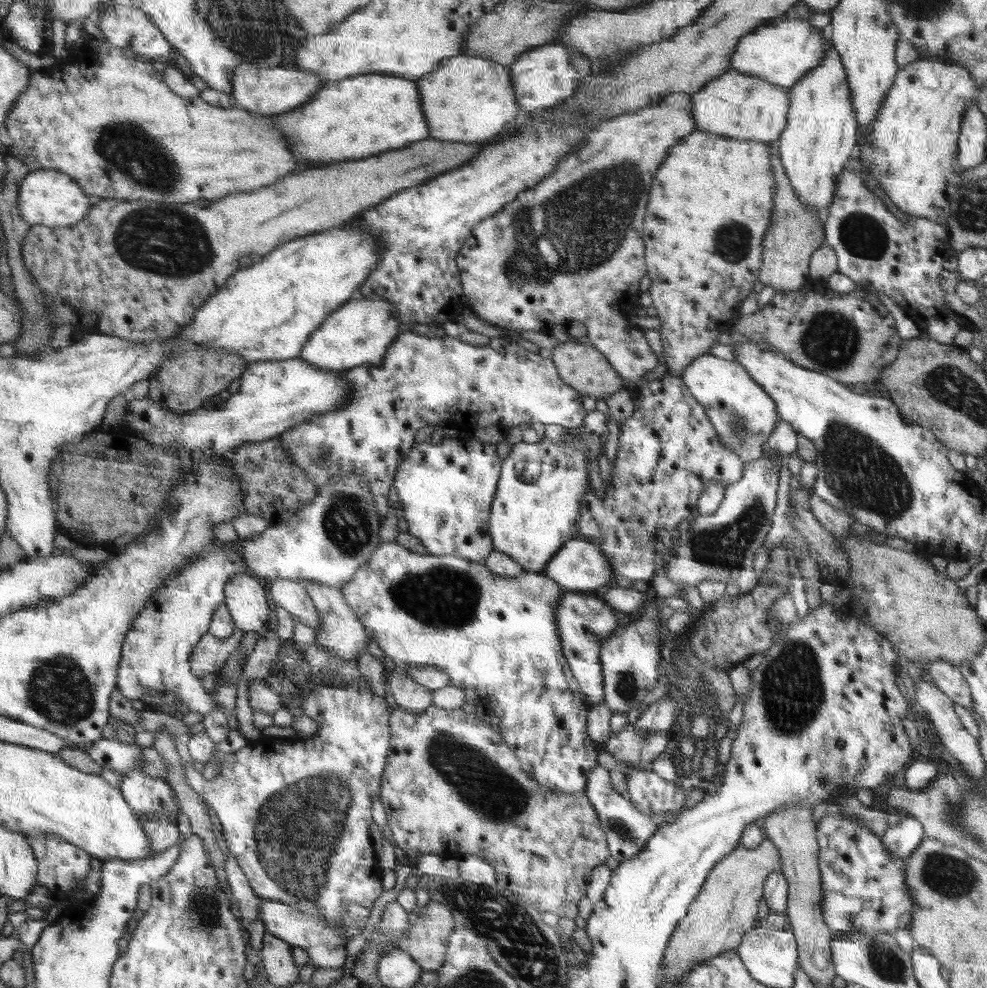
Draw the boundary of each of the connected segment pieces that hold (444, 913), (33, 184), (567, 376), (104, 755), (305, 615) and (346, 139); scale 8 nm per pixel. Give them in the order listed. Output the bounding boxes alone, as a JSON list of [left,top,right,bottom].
[[403,902,456,971],[20,170,96,226],[548,340,624,400],[87,737,145,774],[268,578,320,631],[268,73,429,162]]

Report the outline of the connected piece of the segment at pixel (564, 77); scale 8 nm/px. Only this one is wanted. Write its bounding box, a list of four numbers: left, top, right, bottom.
[508,43,595,113]

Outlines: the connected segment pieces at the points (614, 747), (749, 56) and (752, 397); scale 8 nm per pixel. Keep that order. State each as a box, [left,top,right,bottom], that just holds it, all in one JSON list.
[[602,723,669,770],[729,19,830,89],[682,354,778,463]]

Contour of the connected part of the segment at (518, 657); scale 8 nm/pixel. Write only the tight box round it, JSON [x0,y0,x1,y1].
[339,541,599,792]

